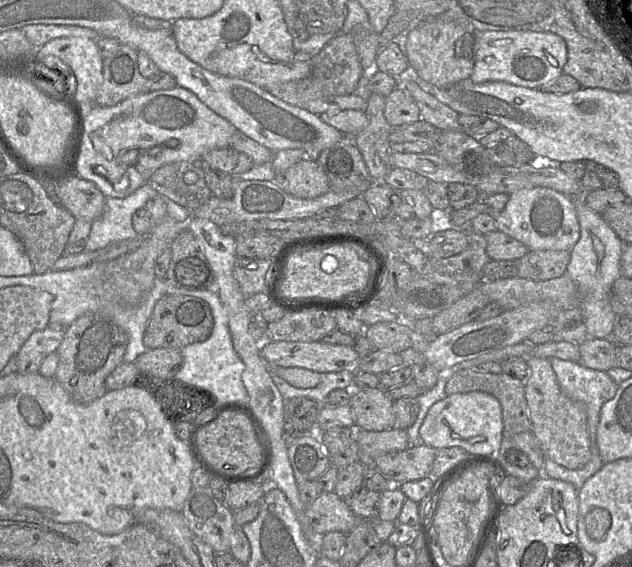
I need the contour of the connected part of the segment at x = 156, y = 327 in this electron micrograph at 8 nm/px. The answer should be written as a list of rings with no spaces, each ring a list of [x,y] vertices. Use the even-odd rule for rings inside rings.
[[[166,295],[156,303],[153,309],[143,343],[147,349],[173,348],[181,350],[189,344],[207,340],[212,330],[213,316],[207,302],[189,295]]]

